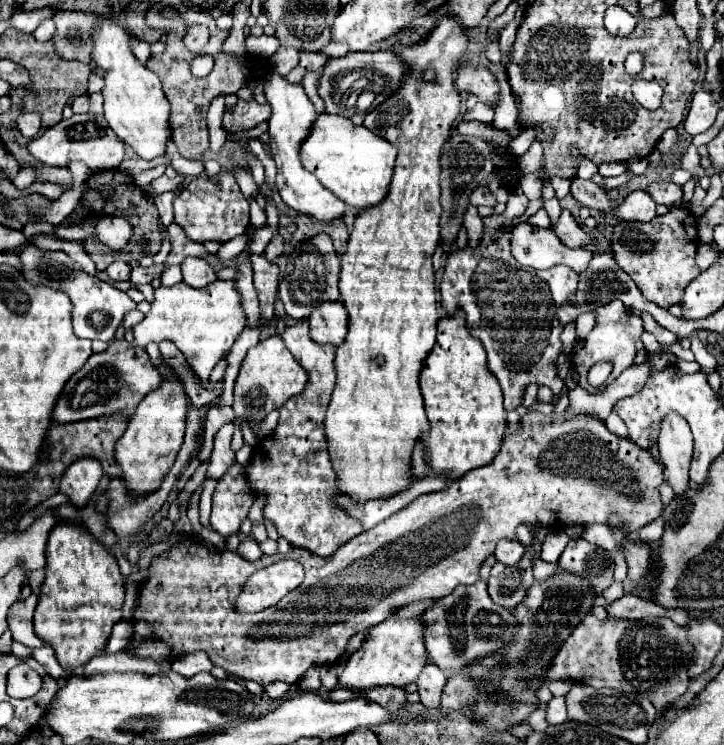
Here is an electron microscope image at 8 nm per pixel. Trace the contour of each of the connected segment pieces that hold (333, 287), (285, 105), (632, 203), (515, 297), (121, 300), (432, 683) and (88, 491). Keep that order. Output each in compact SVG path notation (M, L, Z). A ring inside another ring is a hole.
M315 234L313 238L297 244L293 254L289 254L287 272L279 284L279 298L285 306L285 312L297 318L301 316L301 308L307 304L339 300L339 288L337 288L339 270L341 270L341 258L335 252L333 240L327 234Z
M269 74L265 80L261 80L263 92L267 96L267 102L271 106L271 118L269 118L269 146L273 152L273 160L277 164L277 188L287 206L291 206L297 212L311 214L317 220L333 220L341 218L345 214L345 202L335 198L329 190L323 188L323 184L307 172L299 162L299 144L307 138L309 128L313 120L317 118L317 110L311 104L309 96L305 94L301 84L291 84L281 74Z
M635 190L629 192L627 198L623 200L621 206L615 208L615 214L621 220L639 220L639 222L649 222L655 218L655 200L649 196L645 190Z
M517 184L511 186L509 188L509 202L507 202L505 212L503 214L483 216L483 240L479 242L477 250L473 250L471 246L465 246L465 248L457 248L457 250L449 252L447 266L445 266L443 280L441 280L443 308L449 314L455 312L457 308L465 310L467 326L469 326L471 334L483 342L483 346L487 350L487 358L489 358L487 360L489 370L497 376L497 380L499 380L499 384L503 388L505 410L513 410L513 408L519 406L521 392L529 384L549 386L555 396L561 394L563 382L557 378L555 360L563 350L563 342L559 338L561 332L563 332L563 324L557 318L557 310L563 304L569 304L569 298L577 294L577 280L579 280L579 276L567 266L555 266L551 270L529 270L529 268L517 264L517 260L511 254L509 240L511 240L511 232L513 232L513 226L515 226L513 220L517 220L519 216L525 214L527 204L529 204L529 200L523 194L523 190ZM529 272L533 274L531 282L527 282Z
M27 246L21 252L21 262L23 262L23 274L29 282L33 284L45 284L51 288L63 290L71 302L73 302L73 328L81 338L97 338L103 342L109 342L123 322L125 314L129 310L135 310L137 304L119 288L113 284L99 280L95 276L89 276L81 270L79 264L75 264L65 252L59 250L41 250L37 246Z
M429 662L425 666L421 676L417 678L417 688L419 688L419 696L421 696L423 706L429 706L429 708L439 706L445 680L447 680L445 674L433 662Z
M87 456L87 458L75 460L73 464L69 464L69 468L65 470L65 476L61 476L59 490L65 496L69 496L69 500L73 500L77 508L83 508L85 502L95 492L101 476L103 476L101 464L97 464L97 460Z

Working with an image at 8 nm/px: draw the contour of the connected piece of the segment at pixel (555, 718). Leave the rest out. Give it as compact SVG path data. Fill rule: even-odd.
M551 698L547 702L547 722L549 724L561 724L565 720L567 720L565 698Z

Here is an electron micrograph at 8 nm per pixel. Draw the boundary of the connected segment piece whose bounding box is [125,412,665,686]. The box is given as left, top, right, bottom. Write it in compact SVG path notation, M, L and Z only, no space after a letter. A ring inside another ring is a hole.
M565 412L553 414L551 418L543 414L525 414L519 422L519 430L503 438L501 450L491 464L469 470L445 490L419 496L385 522L343 544L329 558L319 558L307 550L293 548L287 554L273 554L263 556L257 562L247 562L237 552L213 552L199 538L185 536L181 542L153 556L149 576L139 588L139 606L133 614L137 620L133 622L133 636L129 638L125 652L135 658L151 658L161 666L181 654L203 650L213 664L245 680L255 680L263 686L277 680L295 684L311 664L337 662L351 636L383 622L401 606L425 598L443 598L453 592L457 584L473 584L479 580L481 562L495 552L499 540L517 540L515 530L521 524L547 530L565 530L569 526L585 528L591 524L609 526L609 516L617 514L621 518L621 530L631 534L637 532L641 526L661 516L663 502L659 488L665 480L663 472L663 464L653 458L647 448L641 450L633 440L611 434L601 420L593 420L591 416L565 418ZM283 558L293 558L303 564L303 584L271 608L257 614L241 614L235 600L241 594L245 580L253 572Z

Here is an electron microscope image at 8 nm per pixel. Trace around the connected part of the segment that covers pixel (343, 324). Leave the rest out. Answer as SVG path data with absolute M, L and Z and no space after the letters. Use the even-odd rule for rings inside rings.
M341 302L319 304L319 308L313 310L309 316L309 324L313 340L339 346L347 336L349 314L345 312L345 306L341 306Z

